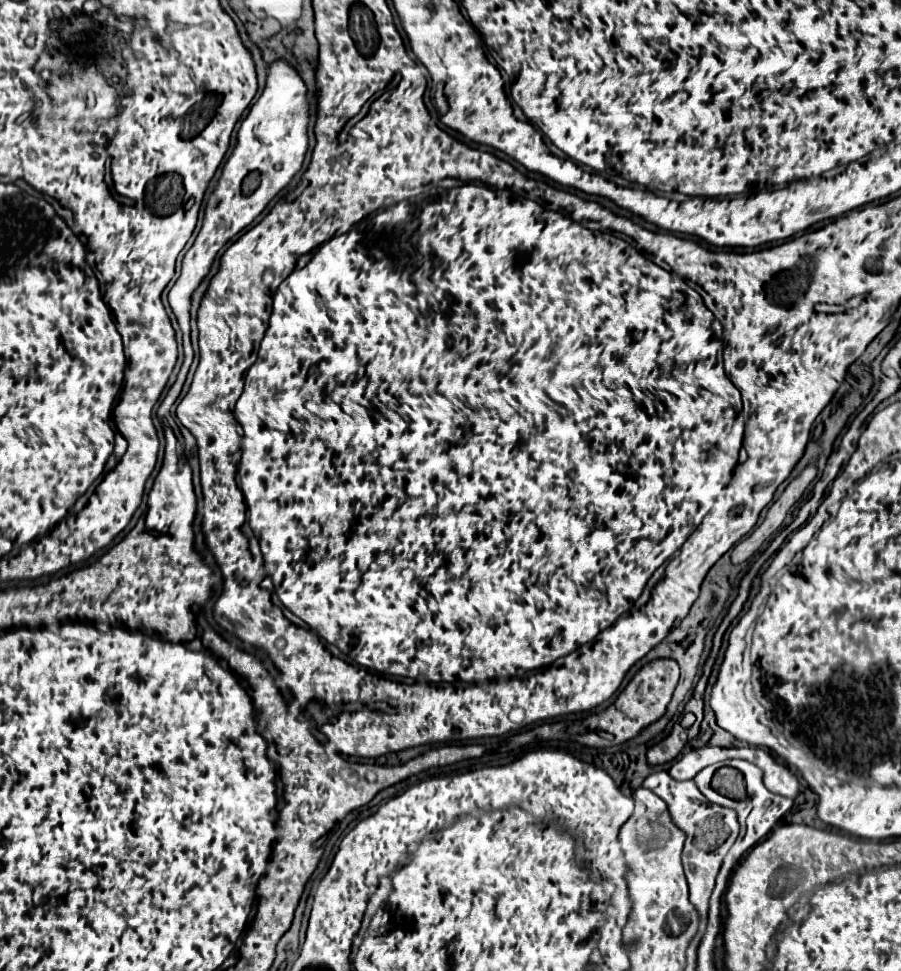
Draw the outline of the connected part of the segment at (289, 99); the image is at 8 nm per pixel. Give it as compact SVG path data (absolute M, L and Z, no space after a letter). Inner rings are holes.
M276 60L268 68L268 82L262 92L262 96L256 100L256 104L250 108L246 120L240 124L236 146L226 160L222 168L222 176L214 188L214 192L208 196L206 210L204 210L204 224L196 236L194 246L186 252L182 260L182 274L176 280L174 288L168 294L170 308L180 324L180 330L184 334L184 362L176 376L176 382L168 390L166 398L162 400L158 408L158 418L166 420L170 416L170 406L176 402L182 384L186 380L188 368L192 364L194 352L190 344L190 302L194 290L200 286L200 282L208 276L214 258L218 252L246 226L250 226L262 210L268 206L268 202L294 178L294 174L300 170L304 162L304 154L308 148L308 104L306 104L306 84L298 76L298 72L284 60ZM250 172L260 172L260 186L252 196L242 196L240 186L242 178Z

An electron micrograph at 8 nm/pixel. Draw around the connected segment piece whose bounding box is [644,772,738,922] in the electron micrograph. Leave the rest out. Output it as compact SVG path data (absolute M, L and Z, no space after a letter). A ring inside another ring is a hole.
M654 772L644 780L644 788L652 790L654 794L658 794L666 804L668 810L672 814L672 822L686 834L686 846L684 846L684 854L682 854L682 862L684 862L684 872L686 872L686 880L690 886L690 902L694 904L700 922L706 920L706 906L714 888L714 878L718 874L722 866L722 860L726 856L726 852L732 848L732 844L736 842L738 836L738 820L736 820L736 812L724 806L716 806L712 802L708 802L704 798L704 794L700 794L698 786L694 784L694 780L686 780L686 782L678 782L674 778L670 778L668 772Z

